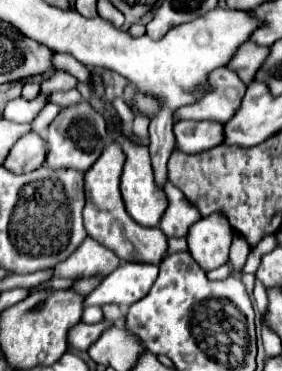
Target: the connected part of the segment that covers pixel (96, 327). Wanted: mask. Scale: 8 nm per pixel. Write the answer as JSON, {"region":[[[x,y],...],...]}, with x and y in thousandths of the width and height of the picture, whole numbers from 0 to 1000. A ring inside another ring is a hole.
{"region":[[[362,863],[348,873],[298,873],[298,868],[284,868],[277,879],[262,879],[241,895],[241,922],[270,943],[312,943],[312,933],[326,933],[326,922],[340,922],[340,911],[355,911],[355,900],[383,879],[404,879],[404,873],[383,868],[383,863]]]}

